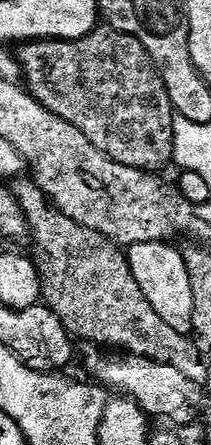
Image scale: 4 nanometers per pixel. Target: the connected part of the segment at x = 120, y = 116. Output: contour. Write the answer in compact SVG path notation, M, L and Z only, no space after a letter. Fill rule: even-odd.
M98 28L82 38L27 42L18 50L21 51L17 54L17 62L21 65L22 72L25 73L26 83L24 82L24 85L27 87L29 93L32 94L33 99L47 107L55 116L67 120L67 124L79 128L83 132L83 136L87 136L87 140L91 140L91 144L95 144L95 148L99 152L103 152L108 156L110 162L118 162L124 166L130 166L136 170L146 172L161 172L161 169L165 165L170 165L173 162L173 119L175 117L175 111L173 105L169 103L167 88L163 84L161 75L157 73L151 56L143 48L143 44L139 44L139 40L135 40L135 36L127 36L118 30Z

